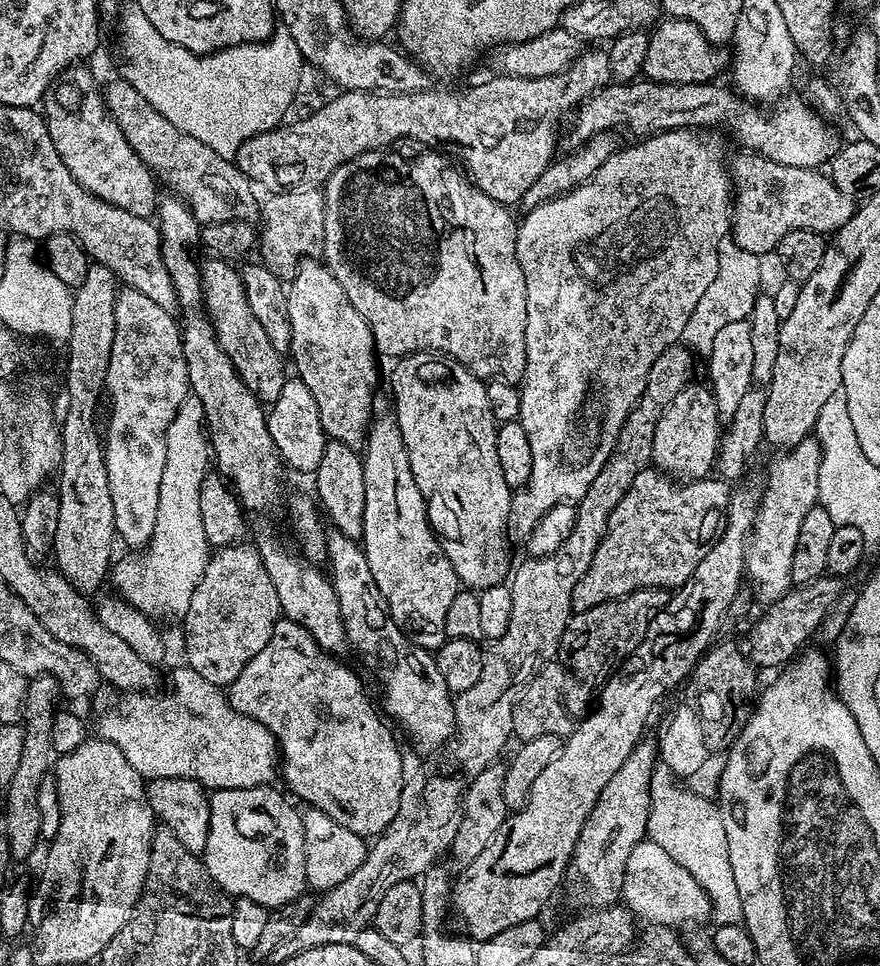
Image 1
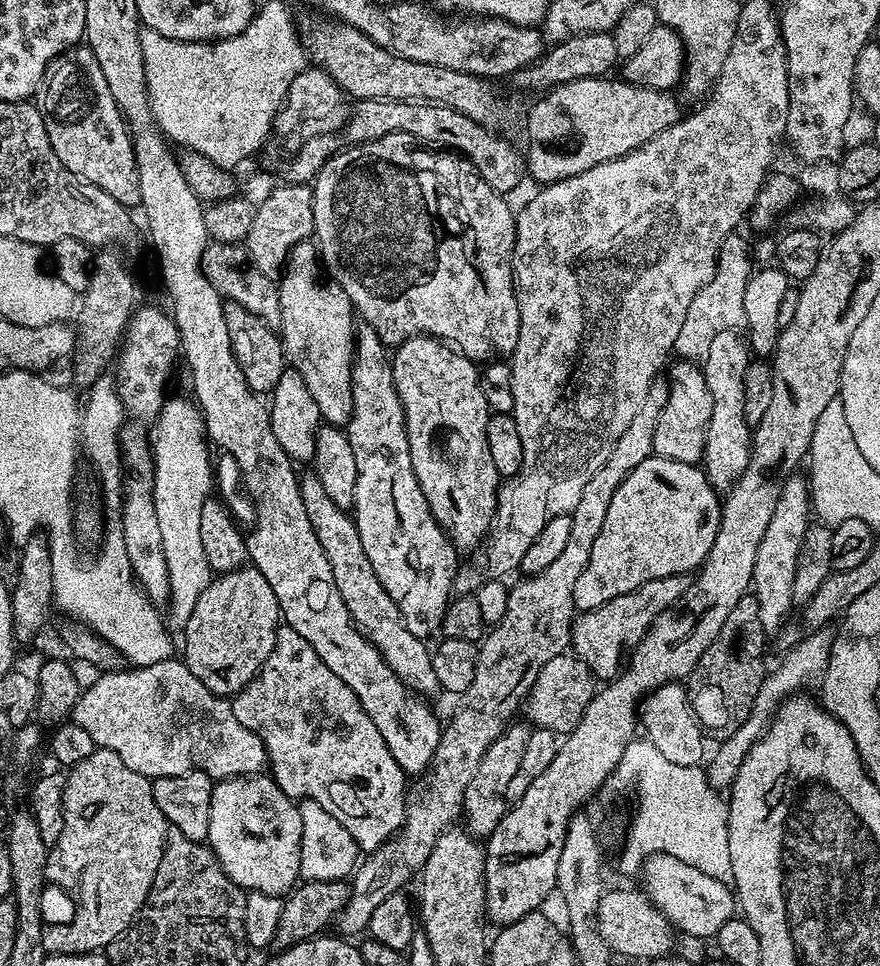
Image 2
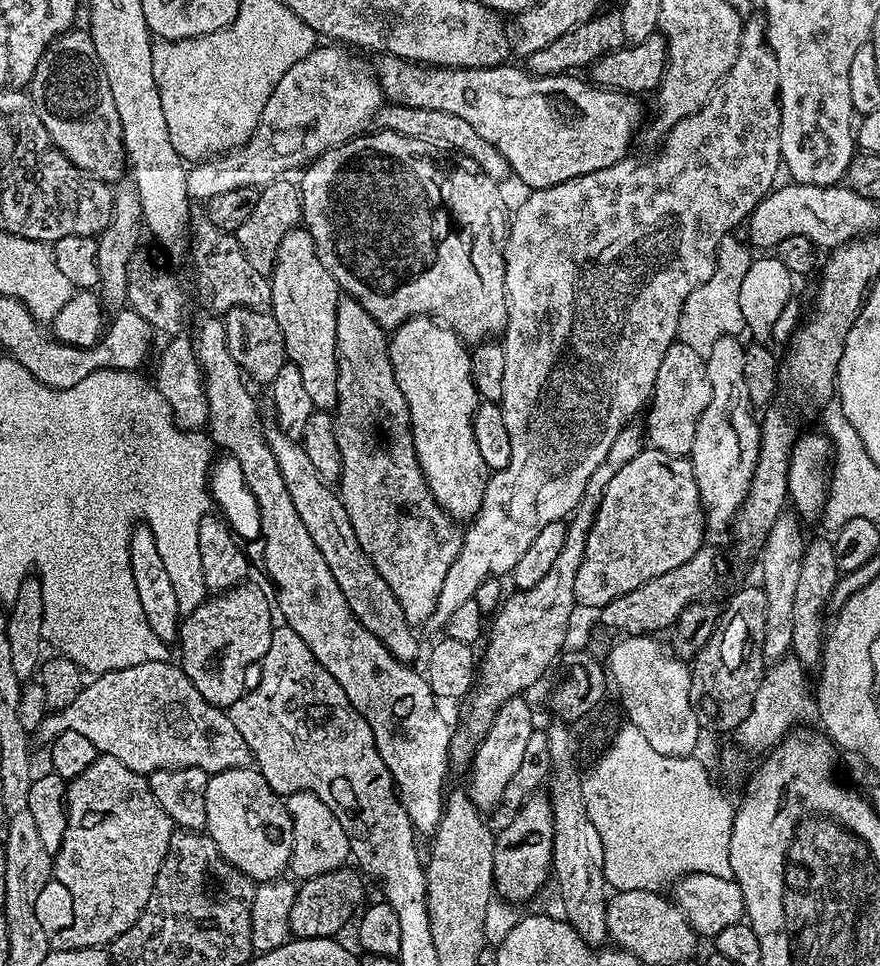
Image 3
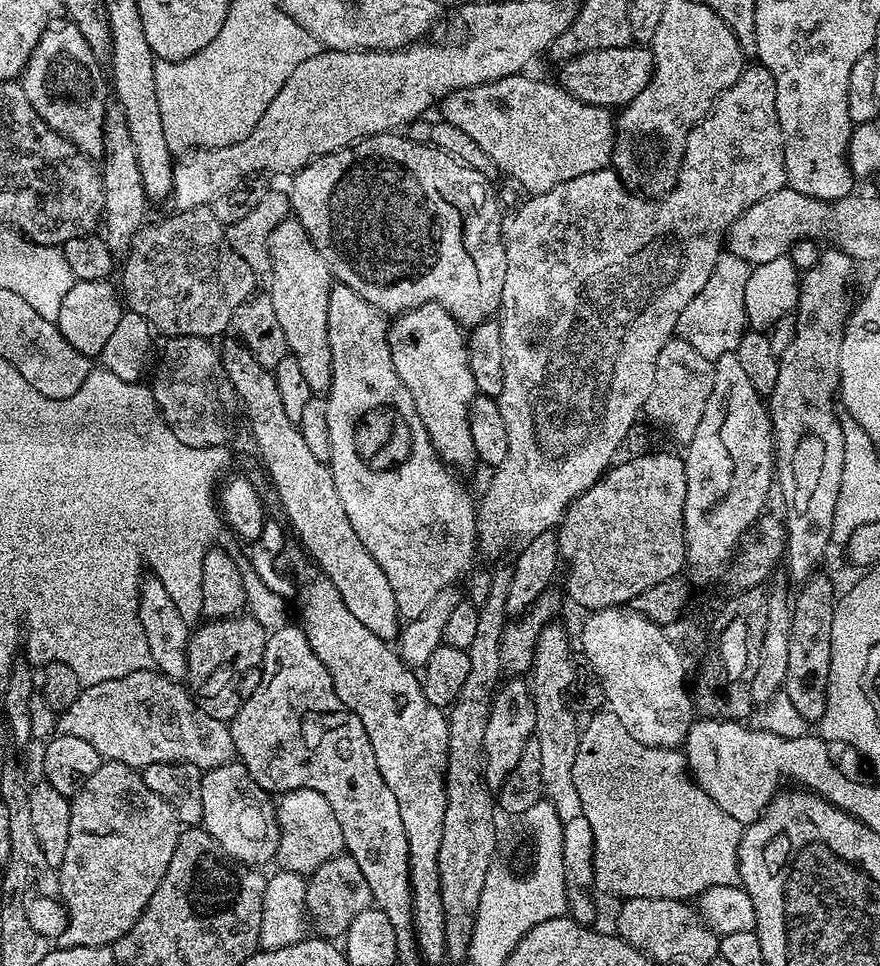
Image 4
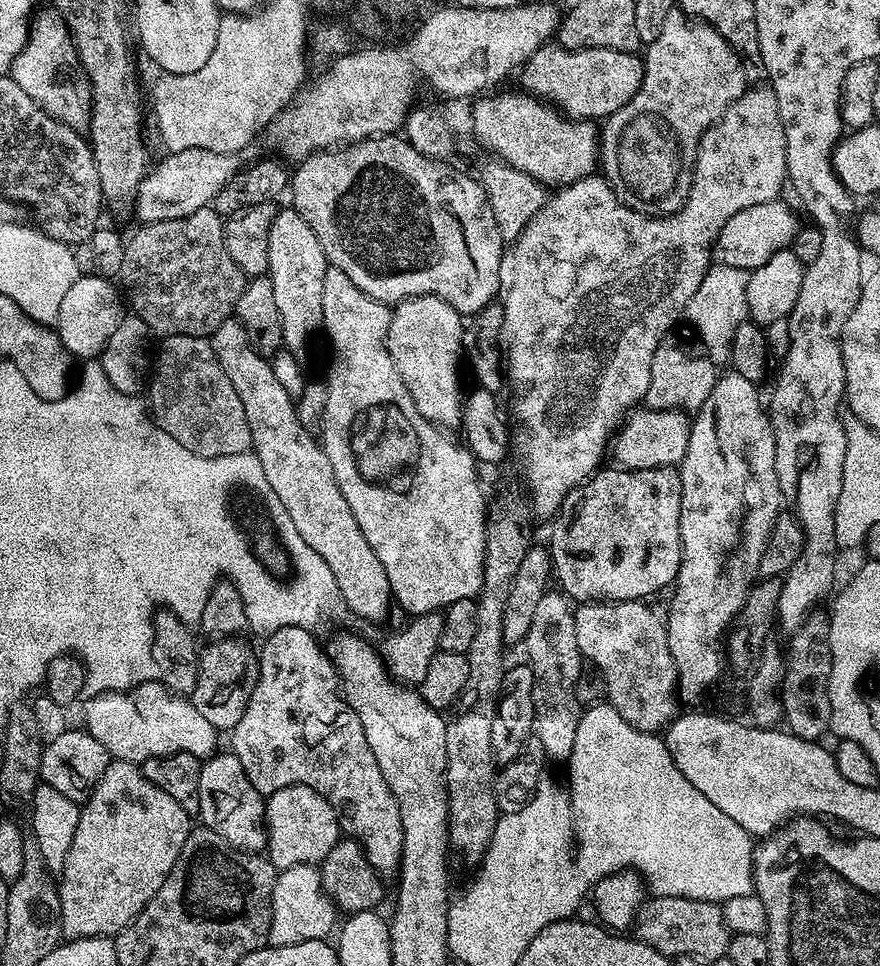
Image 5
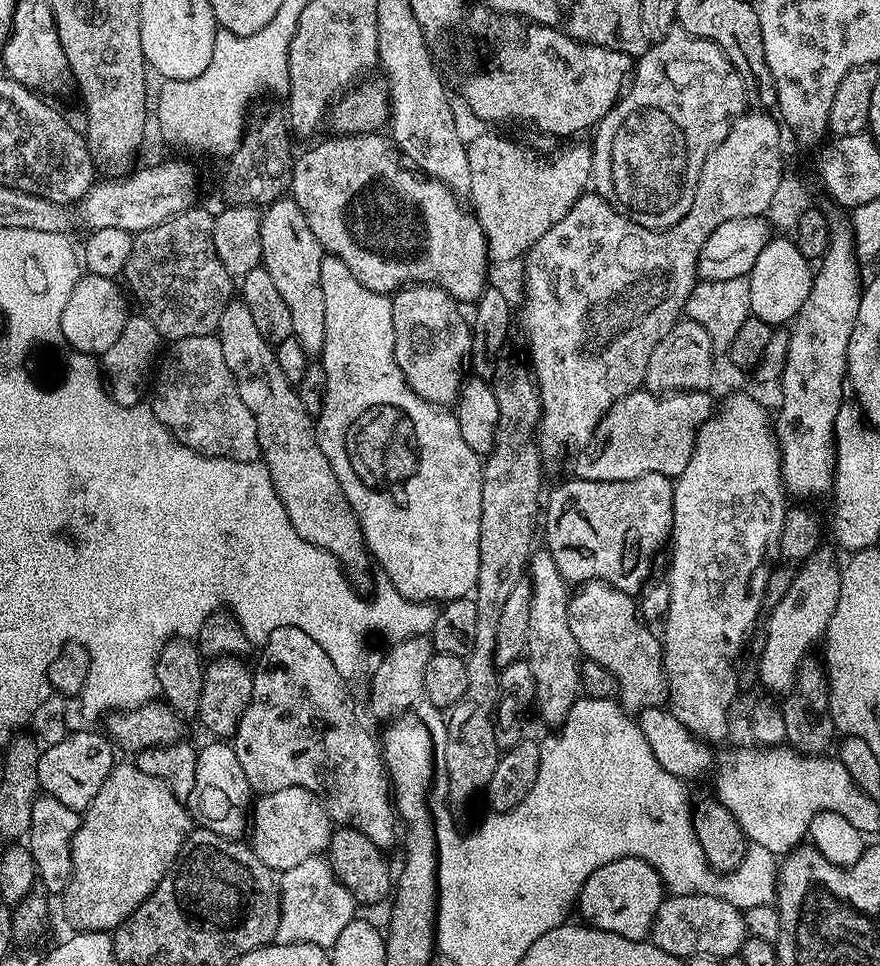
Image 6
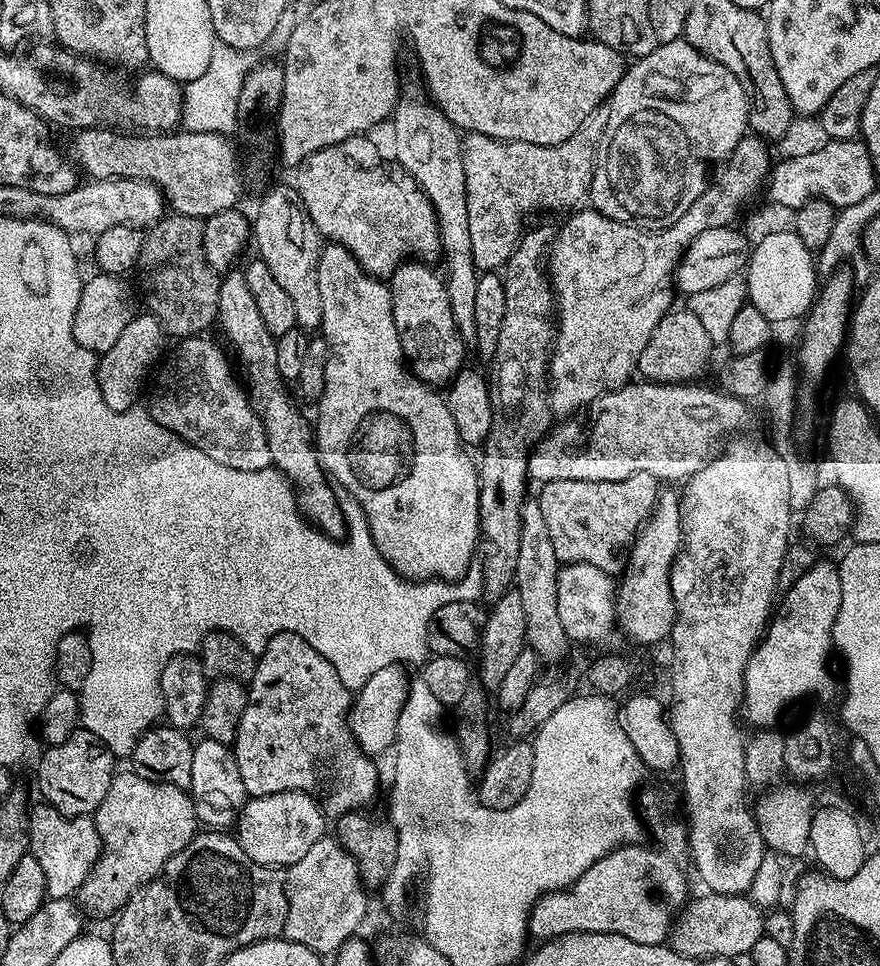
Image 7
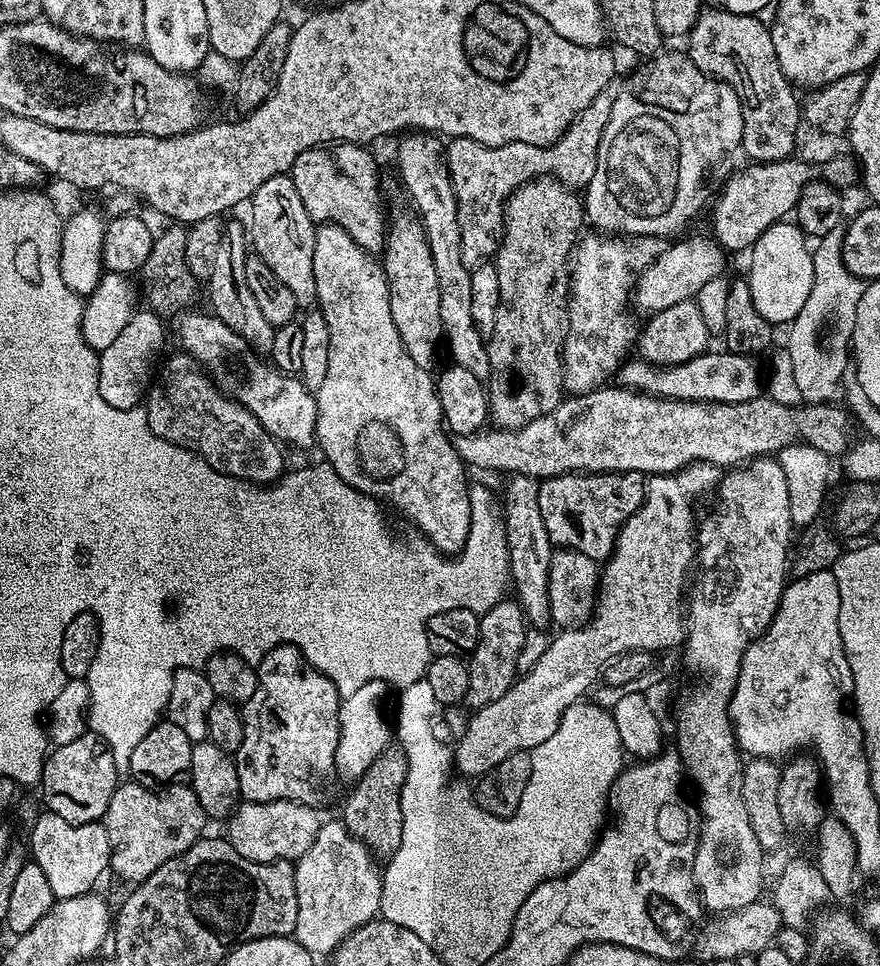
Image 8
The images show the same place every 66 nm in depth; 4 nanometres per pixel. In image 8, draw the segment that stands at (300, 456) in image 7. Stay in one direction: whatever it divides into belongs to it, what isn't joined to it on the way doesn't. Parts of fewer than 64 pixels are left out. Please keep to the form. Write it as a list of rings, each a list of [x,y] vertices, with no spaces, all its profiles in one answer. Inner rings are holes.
[[[240,224],[223,225],[220,245],[214,254],[208,272],[208,300],[212,303],[211,315],[217,316],[226,326],[230,326],[257,353],[271,353],[276,329],[262,315],[258,301],[246,282],[246,258],[250,255],[250,244],[246,239],[246,228]]]

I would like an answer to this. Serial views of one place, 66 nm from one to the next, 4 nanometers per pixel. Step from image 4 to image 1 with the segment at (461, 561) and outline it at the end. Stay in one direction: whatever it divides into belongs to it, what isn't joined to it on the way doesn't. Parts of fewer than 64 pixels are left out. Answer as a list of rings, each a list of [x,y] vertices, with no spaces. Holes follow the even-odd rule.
[[[377,415],[368,425],[366,443],[362,448],[362,459],[365,470],[366,506],[362,547],[366,554],[366,562],[370,562],[370,574],[374,574],[374,582],[378,582],[378,590],[382,590],[382,598],[386,598],[388,615],[404,632],[404,637],[420,648],[435,650],[444,645],[446,639],[446,613],[454,594],[462,590],[460,579],[454,574],[454,566],[450,566],[450,558],[440,545],[440,538],[432,531],[432,523],[428,521],[428,505],[422,498],[418,486],[414,482],[414,474],[410,470],[408,451],[402,442],[400,427],[395,415]]]

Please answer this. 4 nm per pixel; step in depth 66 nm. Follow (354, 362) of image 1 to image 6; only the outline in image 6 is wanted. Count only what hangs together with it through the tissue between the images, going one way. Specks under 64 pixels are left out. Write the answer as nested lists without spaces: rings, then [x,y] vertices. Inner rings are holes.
[[[291,198],[273,200],[263,209],[262,266],[270,270],[270,278],[282,294],[290,310],[292,337],[310,358],[324,351],[326,338],[326,301],[322,298],[322,262],[325,251],[314,238],[314,230],[306,222],[306,214]]]

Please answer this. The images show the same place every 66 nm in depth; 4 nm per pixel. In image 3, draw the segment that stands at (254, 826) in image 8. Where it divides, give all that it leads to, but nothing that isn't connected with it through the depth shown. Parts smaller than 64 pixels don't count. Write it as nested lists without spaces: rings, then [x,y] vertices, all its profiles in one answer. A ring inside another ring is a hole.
[[[295,792],[293,796],[287,797],[286,803],[292,819],[291,875],[303,882],[345,867],[349,863],[352,847],[346,838],[346,830],[342,830],[342,822],[334,818],[330,806],[326,806],[326,802],[322,802],[322,798],[312,792]]]

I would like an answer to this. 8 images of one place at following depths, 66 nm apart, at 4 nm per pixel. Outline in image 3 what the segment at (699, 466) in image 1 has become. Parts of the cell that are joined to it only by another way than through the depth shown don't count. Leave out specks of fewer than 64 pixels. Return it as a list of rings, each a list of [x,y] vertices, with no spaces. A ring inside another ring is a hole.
[[[679,342],[671,344],[666,350],[666,358],[662,358],[662,366],[658,366],[658,378],[646,408],[647,443],[666,454],[687,457],[694,446],[696,423],[702,418],[702,410],[706,410],[711,401],[712,387],[707,359],[689,346]]]

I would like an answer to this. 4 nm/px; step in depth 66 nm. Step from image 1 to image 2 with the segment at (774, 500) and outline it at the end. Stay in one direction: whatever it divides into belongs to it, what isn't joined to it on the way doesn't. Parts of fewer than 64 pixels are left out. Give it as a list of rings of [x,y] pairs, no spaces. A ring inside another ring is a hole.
[[[793,474],[784,481],[784,489],[778,498],[778,506],[774,506],[774,514],[770,517],[770,526],[766,526],[766,534],[762,534],[762,542],[758,546],[758,558],[754,562],[754,574],[751,587],[758,598],[760,617],[765,633],[776,634],[785,627],[784,619],[788,611],[794,608],[794,566],[798,566],[798,550],[802,546],[802,538],[810,523],[810,484],[800,474]]]

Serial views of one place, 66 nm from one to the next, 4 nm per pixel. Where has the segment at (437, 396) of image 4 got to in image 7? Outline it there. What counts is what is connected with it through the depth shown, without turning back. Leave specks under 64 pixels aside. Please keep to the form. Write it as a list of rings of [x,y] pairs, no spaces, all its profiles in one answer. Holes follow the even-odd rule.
[[[405,262],[397,266],[390,277],[392,313],[412,375],[429,386],[444,386],[455,378],[465,363],[462,352],[464,340],[450,310],[448,285],[428,268],[431,267],[424,262]]]

